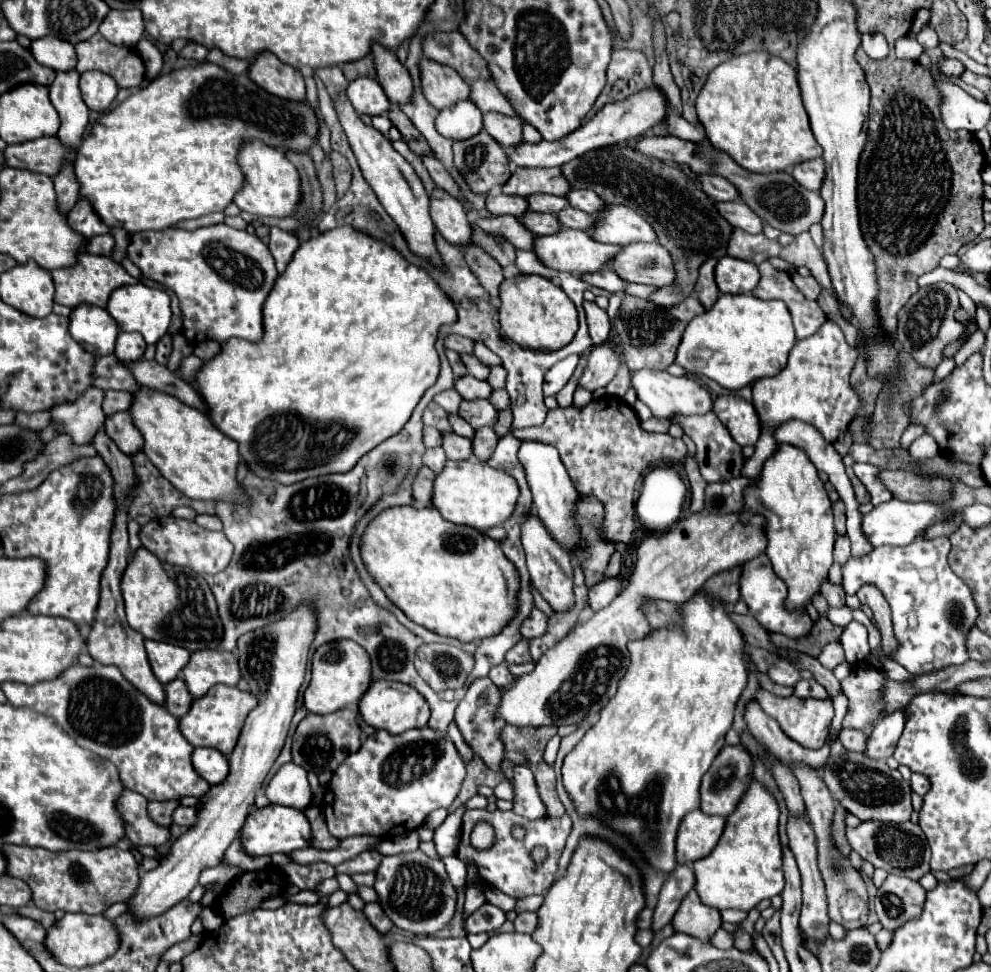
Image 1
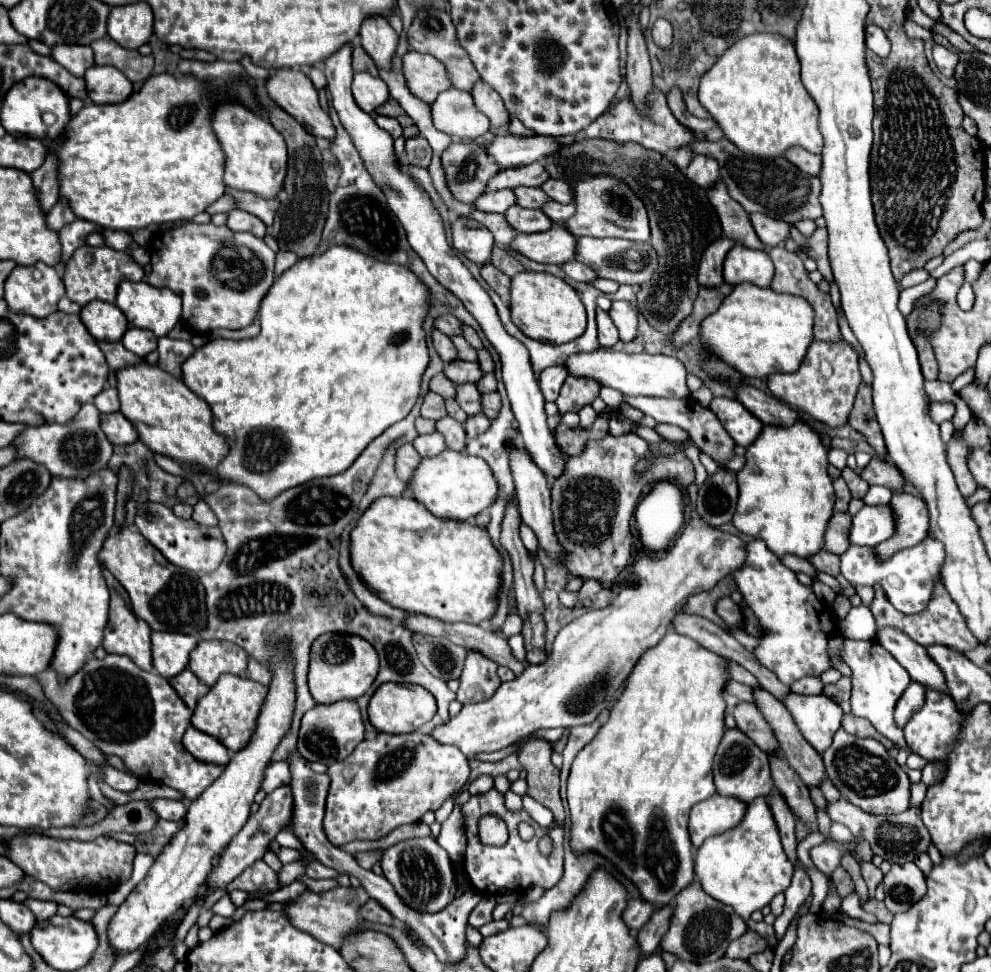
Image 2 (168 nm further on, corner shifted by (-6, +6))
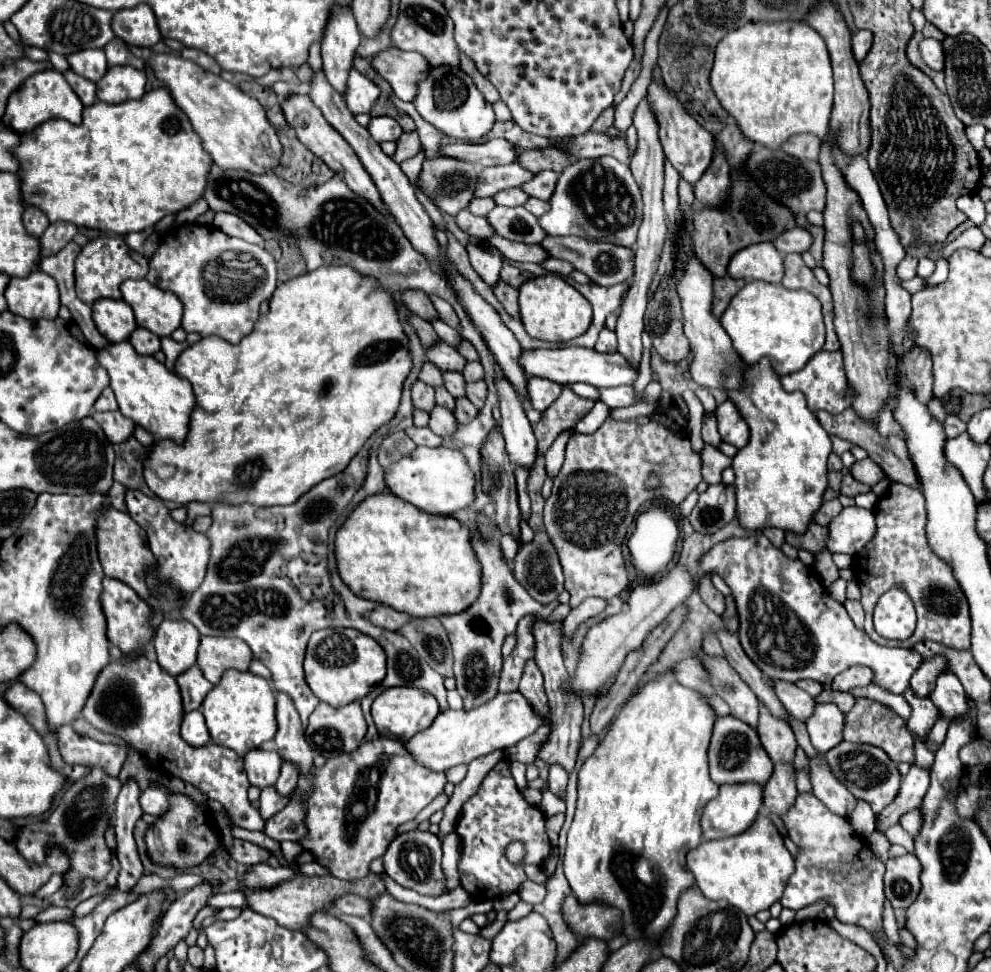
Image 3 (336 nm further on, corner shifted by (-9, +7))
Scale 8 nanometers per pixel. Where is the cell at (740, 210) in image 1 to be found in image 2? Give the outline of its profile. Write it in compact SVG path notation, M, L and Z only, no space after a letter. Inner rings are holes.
M752 213L750 221L756 229L756 235L768 249L774 249L776 245L784 243L790 237L790 225L784 221L776 221L762 213Z

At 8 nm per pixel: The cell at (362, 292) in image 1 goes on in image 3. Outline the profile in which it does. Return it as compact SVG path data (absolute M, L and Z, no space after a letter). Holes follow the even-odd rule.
M323 266L313 272L295 276L295 280L289 280L277 286L277 290L271 296L269 314L259 318L255 324L255 330L249 336L245 336L237 346L219 336L207 336L201 342L189 346L177 358L175 374L179 374L181 378L187 378L193 384L193 392L197 396L197 408L201 408L203 412L191 414L191 430L185 444L175 444L171 440L155 442L151 450L151 464L147 464L147 472L145 472L147 486L161 500L171 500L175 504L187 504L193 500L209 502L209 504L213 502L227 502L227 504L251 502L259 506L291 504L311 486L343 472L351 462L351 458L365 444L365 440L375 430L385 426L391 418L395 418L401 404L403 380L409 376L411 368L413 368L413 360L409 354L409 336L405 334L403 324L399 320L399 302L375 276L361 274L359 270L349 266Z

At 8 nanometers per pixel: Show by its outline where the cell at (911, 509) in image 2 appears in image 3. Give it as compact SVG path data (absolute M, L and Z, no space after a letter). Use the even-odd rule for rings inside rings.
M891 484L881 494L879 504L875 508L875 516L877 516L875 538L863 548L863 552L855 554L855 574L859 578L863 594L861 604L865 608L865 632L869 634L869 638L881 646L913 648L913 644L921 640L933 640L945 644L947 648L969 650L971 620L969 620L967 600L961 588L955 584L951 568L947 568L947 564L943 564L943 560L939 560L927 544L923 532L927 522L923 494L917 488L905 484ZM895 584L907 588L907 594L911 596L917 610L917 628L913 636L909 636L907 640L885 640L873 628L873 608L881 598L881 594Z

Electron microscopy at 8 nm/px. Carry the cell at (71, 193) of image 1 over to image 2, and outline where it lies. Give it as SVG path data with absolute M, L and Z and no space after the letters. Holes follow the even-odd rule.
M60 201L60 203L56 203L56 205L52 207L52 211L46 215L46 225L48 225L48 229L52 229L52 231L60 231L64 225L72 223L74 219L76 219L76 215L68 209L68 203L64 205L64 201Z

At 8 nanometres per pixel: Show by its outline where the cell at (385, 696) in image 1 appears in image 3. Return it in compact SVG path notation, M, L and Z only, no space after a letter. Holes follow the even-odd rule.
M393 686L393 688L387 688L385 692L381 692L375 698L371 712L373 712L373 722L375 722L381 736L401 738L401 740L407 742L411 736L415 736L415 732L429 728L429 724L439 714L439 704L437 704L435 696L431 696L429 692L423 692L421 688Z

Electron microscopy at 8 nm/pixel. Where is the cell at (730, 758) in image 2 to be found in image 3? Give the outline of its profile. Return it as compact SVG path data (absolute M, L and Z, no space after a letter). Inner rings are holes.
M725 716L725 718L717 718L717 724L713 728L713 738L711 738L711 746L709 746L709 772L711 772L711 780L715 784L745 784L745 782L755 782L755 784L767 784L767 780L773 774L773 764L771 758L767 756L765 748L761 746L761 740L757 736L757 732L733 718L733 716Z

